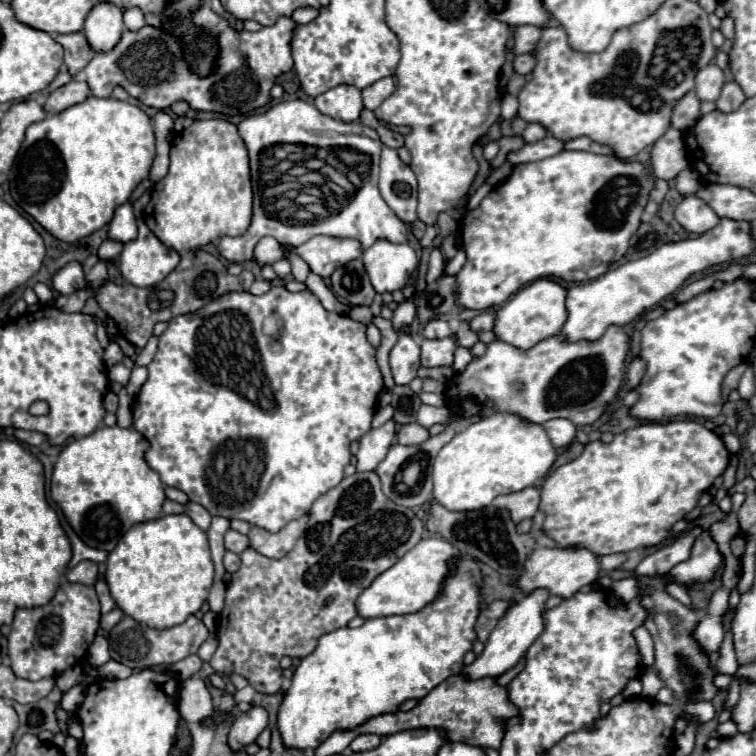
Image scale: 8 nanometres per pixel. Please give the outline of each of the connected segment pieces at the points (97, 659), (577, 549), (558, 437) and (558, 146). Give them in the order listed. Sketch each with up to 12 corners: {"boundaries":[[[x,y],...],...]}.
{"boundaries":[[[96,636],[88,662],[98,667],[110,660],[106,638]],[[584,546],[536,548],[522,592],[562,598],[592,584],[600,558]],[[570,420],[542,424],[556,448],[566,448],[576,434]],[[554,136],[524,144],[510,152],[510,164],[528,164],[564,150],[564,142]]]}

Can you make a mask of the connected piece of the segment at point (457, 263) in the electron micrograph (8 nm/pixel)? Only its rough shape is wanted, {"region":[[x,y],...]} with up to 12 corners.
{"region":[[464,250],[444,264],[442,276],[454,276],[464,266]]}

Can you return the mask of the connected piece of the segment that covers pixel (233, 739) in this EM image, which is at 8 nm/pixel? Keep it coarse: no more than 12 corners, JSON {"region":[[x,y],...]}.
{"region":[[252,706],[228,732],[228,746],[240,752],[254,744],[268,724],[268,712]]}

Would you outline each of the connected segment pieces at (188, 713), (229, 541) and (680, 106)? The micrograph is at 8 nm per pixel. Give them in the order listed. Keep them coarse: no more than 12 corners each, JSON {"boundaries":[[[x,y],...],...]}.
{"boundaries":[[[202,678],[178,688],[178,712],[210,726],[212,698]],[[228,530],[226,550],[242,554],[250,542],[246,534]],[[688,92],[676,102],[672,126],[686,132],[700,118],[700,100]]]}

